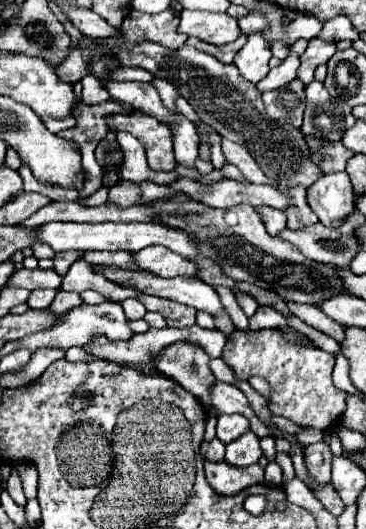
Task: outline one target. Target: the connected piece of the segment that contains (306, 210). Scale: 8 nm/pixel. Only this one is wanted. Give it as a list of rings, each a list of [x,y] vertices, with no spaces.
[[[295,185],[285,189],[287,197],[289,197],[289,207],[285,209],[287,215],[287,227],[297,229],[297,227],[307,227],[317,223],[317,215],[311,211],[311,207],[307,205],[305,199],[305,187],[303,185]]]

